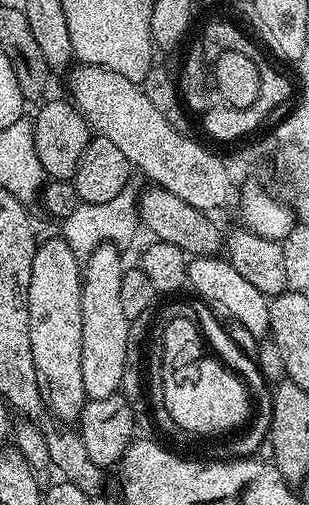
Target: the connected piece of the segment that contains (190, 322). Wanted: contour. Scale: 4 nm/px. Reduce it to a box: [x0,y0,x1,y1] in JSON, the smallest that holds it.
[160,317,252,434]

